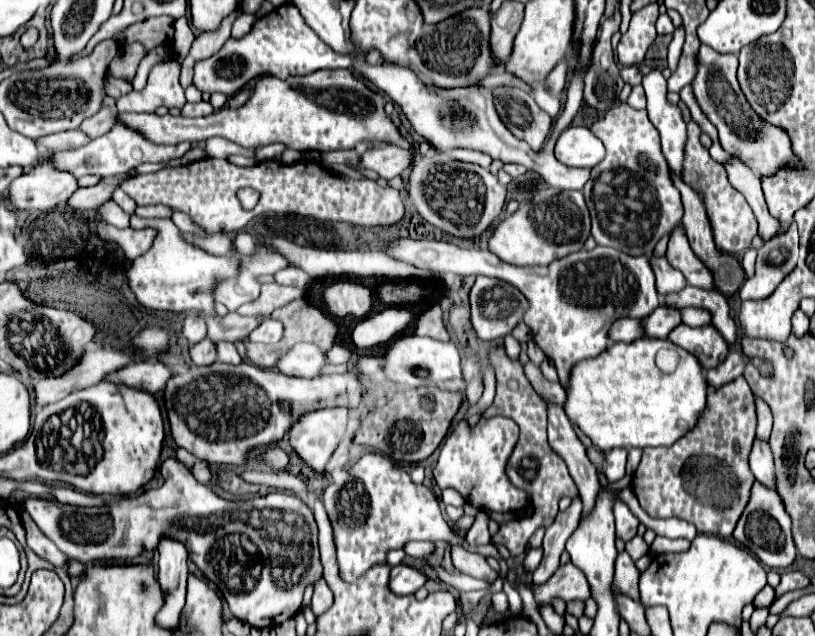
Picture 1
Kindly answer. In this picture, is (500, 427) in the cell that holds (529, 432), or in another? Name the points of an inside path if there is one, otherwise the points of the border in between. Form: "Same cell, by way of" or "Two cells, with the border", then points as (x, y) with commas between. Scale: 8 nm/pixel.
Two cells, with the border (483, 417), (509, 417), (519, 427), (520, 436), (516, 447), (514, 447), (514, 452), (508, 459), (506, 469), (513, 485)

